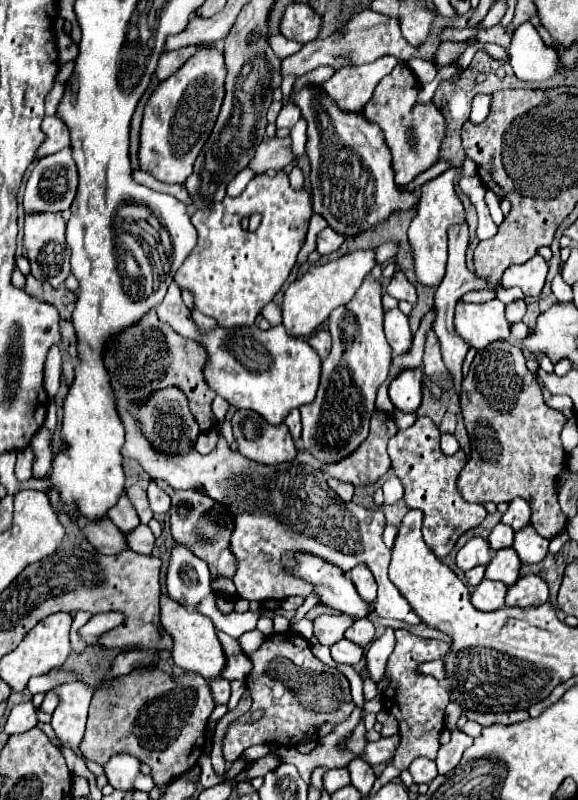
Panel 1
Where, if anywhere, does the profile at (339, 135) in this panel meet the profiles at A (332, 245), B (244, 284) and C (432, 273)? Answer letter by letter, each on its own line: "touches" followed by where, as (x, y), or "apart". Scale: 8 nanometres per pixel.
A: touches (337, 231)
B: touches (312, 202)
C: touches (418, 201)

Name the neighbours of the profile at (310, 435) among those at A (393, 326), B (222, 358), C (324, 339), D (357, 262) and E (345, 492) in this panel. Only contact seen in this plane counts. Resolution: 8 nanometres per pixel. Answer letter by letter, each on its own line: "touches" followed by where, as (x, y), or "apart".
A: touches (385, 334)
B: touches (317, 388)
C: touches (331, 343)
D: touches (349, 300)
E: apart

